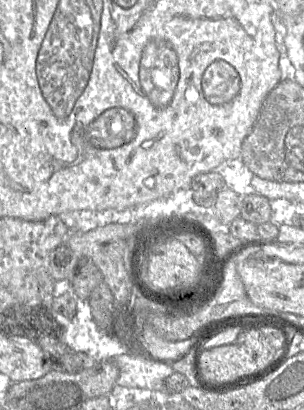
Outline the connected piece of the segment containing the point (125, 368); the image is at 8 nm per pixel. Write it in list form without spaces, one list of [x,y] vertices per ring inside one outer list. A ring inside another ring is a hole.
[[[121,354],[117,357],[115,357],[113,360],[108,361],[114,361],[118,367],[119,375],[116,380],[116,384],[123,386],[123,387],[131,387],[131,388],[143,388],[143,389],[149,389],[154,392],[164,392],[165,391],[165,380],[173,373],[175,372],[170,364],[170,362],[161,362],[156,363],[149,360],[144,359],[141,355],[127,355]]]

